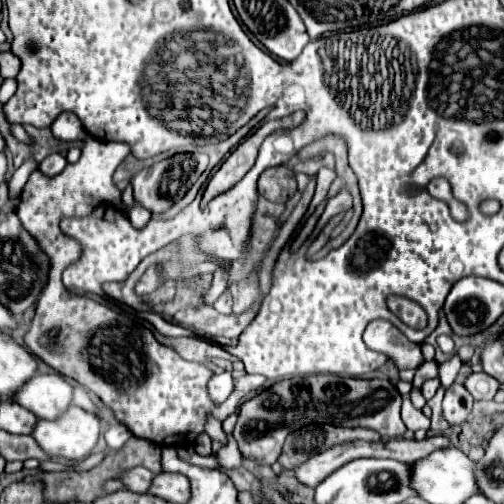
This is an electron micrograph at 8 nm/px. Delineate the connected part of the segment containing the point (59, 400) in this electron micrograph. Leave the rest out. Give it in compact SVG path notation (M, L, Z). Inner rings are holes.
M38 374L14 396L14 402L30 410L36 418L58 418L72 400L72 386L60 374Z

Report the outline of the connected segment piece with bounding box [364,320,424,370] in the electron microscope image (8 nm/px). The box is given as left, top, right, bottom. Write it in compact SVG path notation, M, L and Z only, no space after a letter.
M374 320L364 332L364 342L370 350L384 354L398 370L417 368L423 363L420 345L410 342L396 326L386 320Z

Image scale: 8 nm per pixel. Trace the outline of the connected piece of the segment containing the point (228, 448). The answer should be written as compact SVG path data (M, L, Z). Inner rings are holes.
M230 438L230 442L228 442L226 446L222 446L222 448L218 450L216 460L218 460L220 468L224 468L224 470L230 470L230 468L236 468L236 466L242 464L242 454L240 454L240 450L236 448L236 444L232 442L232 438Z

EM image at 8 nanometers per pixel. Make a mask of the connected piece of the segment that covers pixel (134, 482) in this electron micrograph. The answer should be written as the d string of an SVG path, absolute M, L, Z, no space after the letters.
M144 466L128 468L122 476L118 476L118 480L132 492L148 492L148 488L152 484L152 478L154 478L154 474Z

